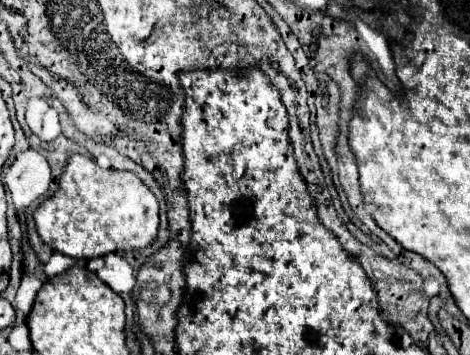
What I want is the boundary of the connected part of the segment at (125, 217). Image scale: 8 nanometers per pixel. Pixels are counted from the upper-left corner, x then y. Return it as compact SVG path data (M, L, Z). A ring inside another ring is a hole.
M73 154L59 178L59 190L33 214L39 238L71 258L97 258L117 250L149 246L159 228L159 204L133 172L103 170L89 156Z

